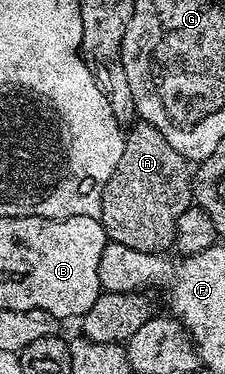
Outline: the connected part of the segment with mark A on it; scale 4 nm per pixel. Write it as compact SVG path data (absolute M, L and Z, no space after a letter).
M134 121L128 127L124 142L123 156L119 156L119 164L111 180L105 182L101 197L100 219L105 236L108 241L127 244L127 248L135 248L135 252L160 255L165 252L161 250L167 249L168 246L170 249L176 243L179 216L183 216L183 212L187 212L187 208L194 205L195 174L191 169L190 159L175 152L175 148L171 148L171 144L163 140L163 132L159 132L159 128L155 128L149 122Z

